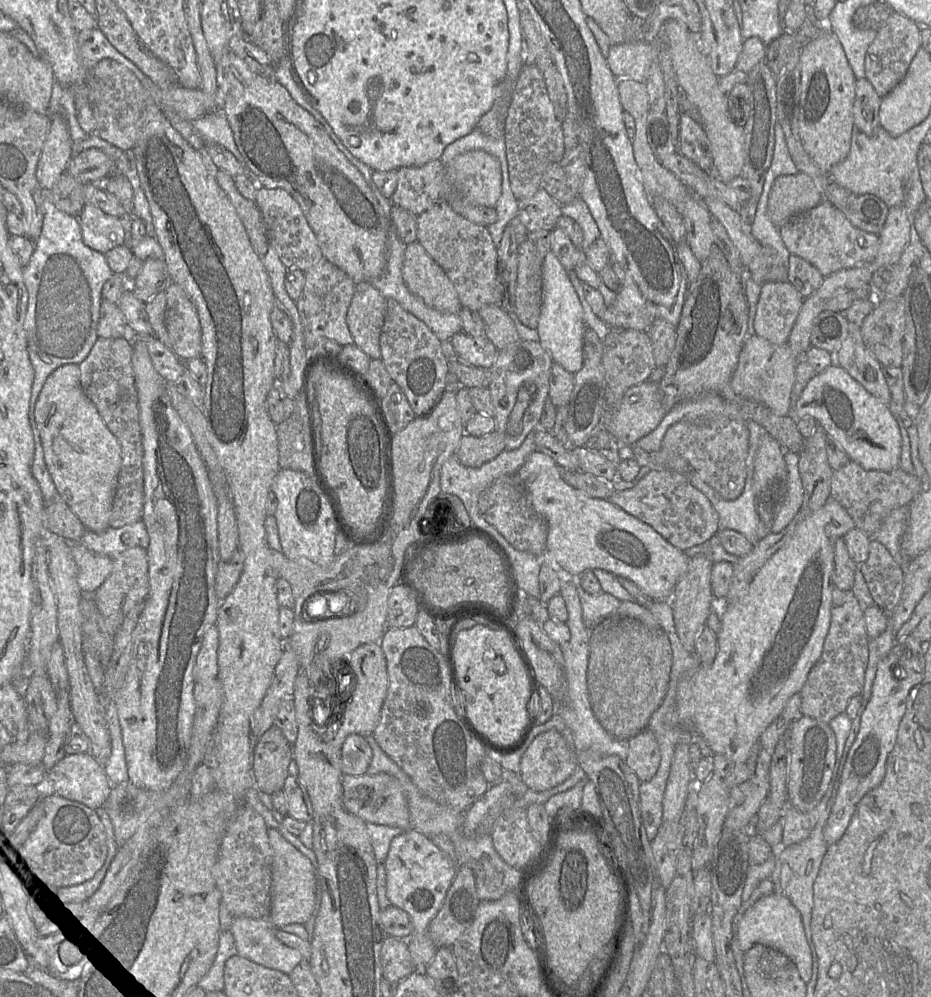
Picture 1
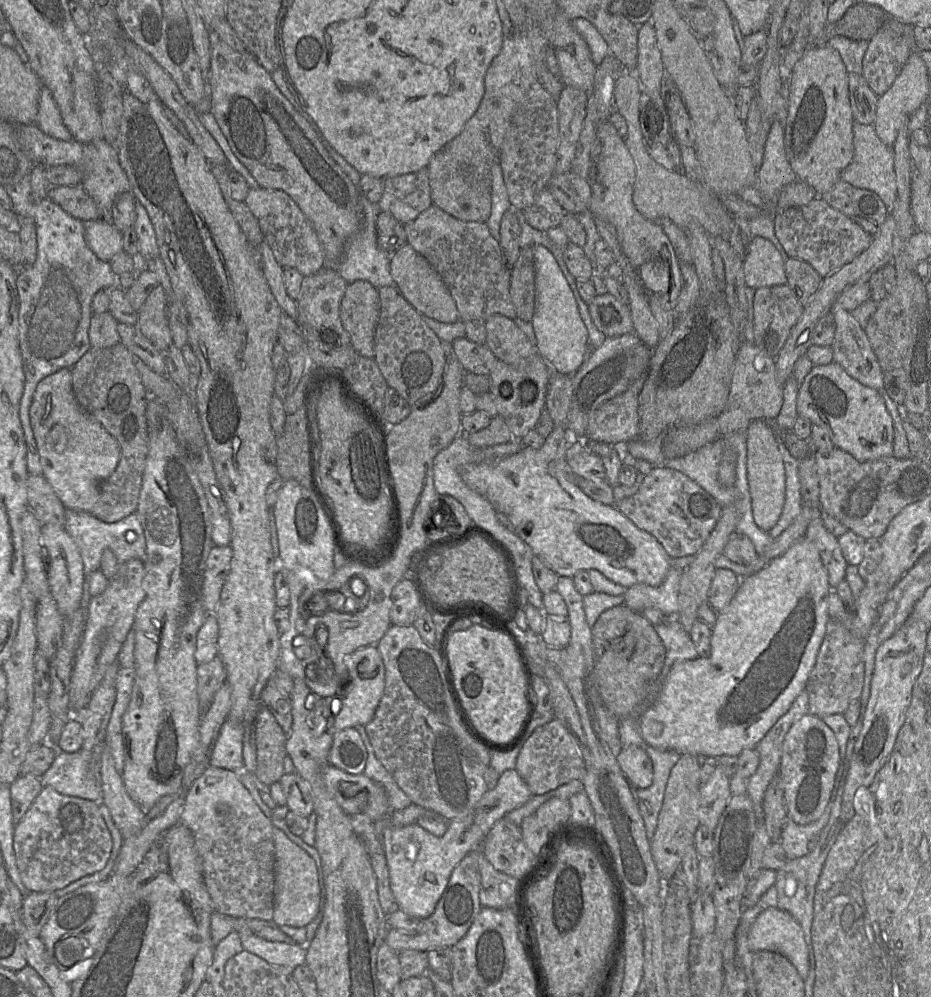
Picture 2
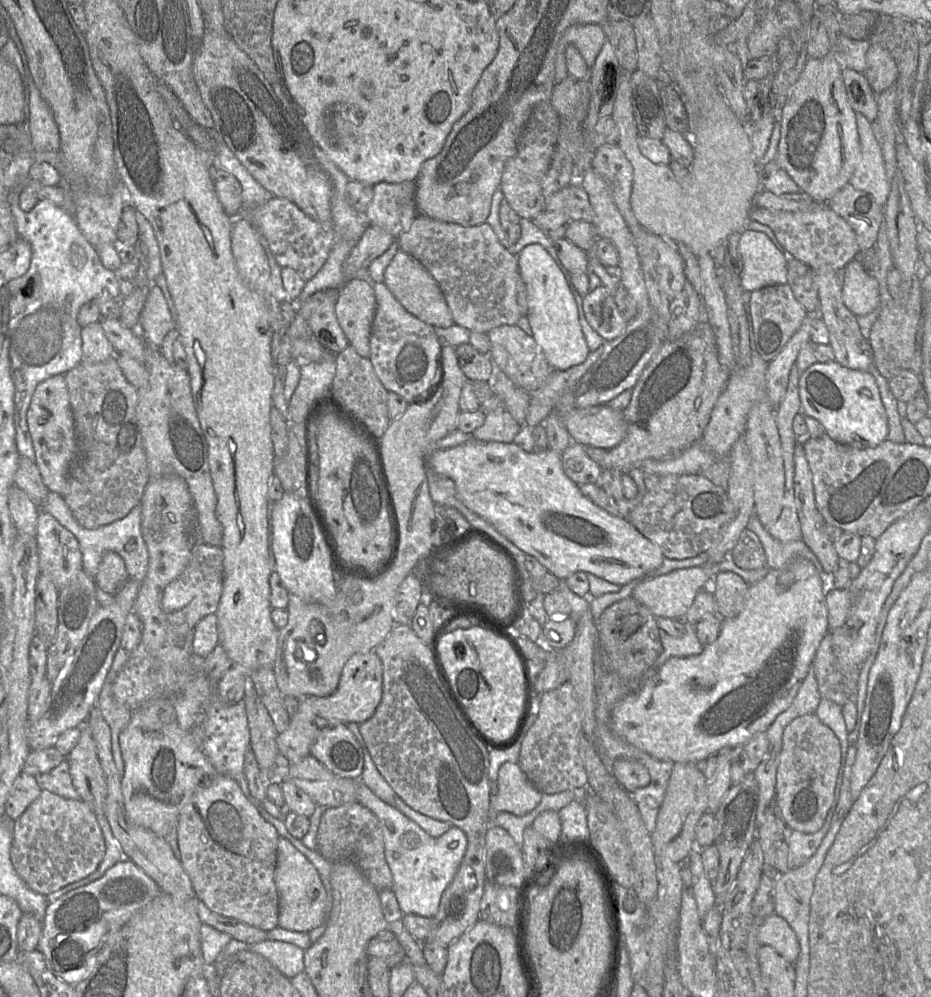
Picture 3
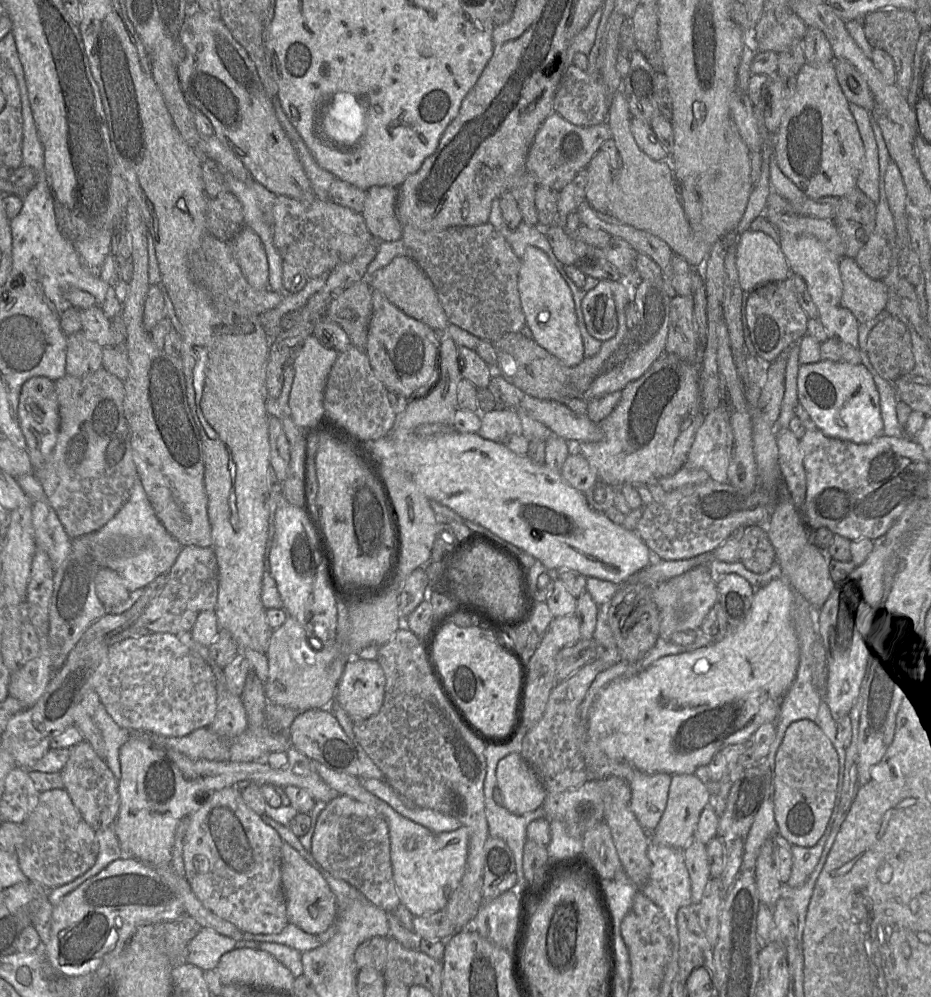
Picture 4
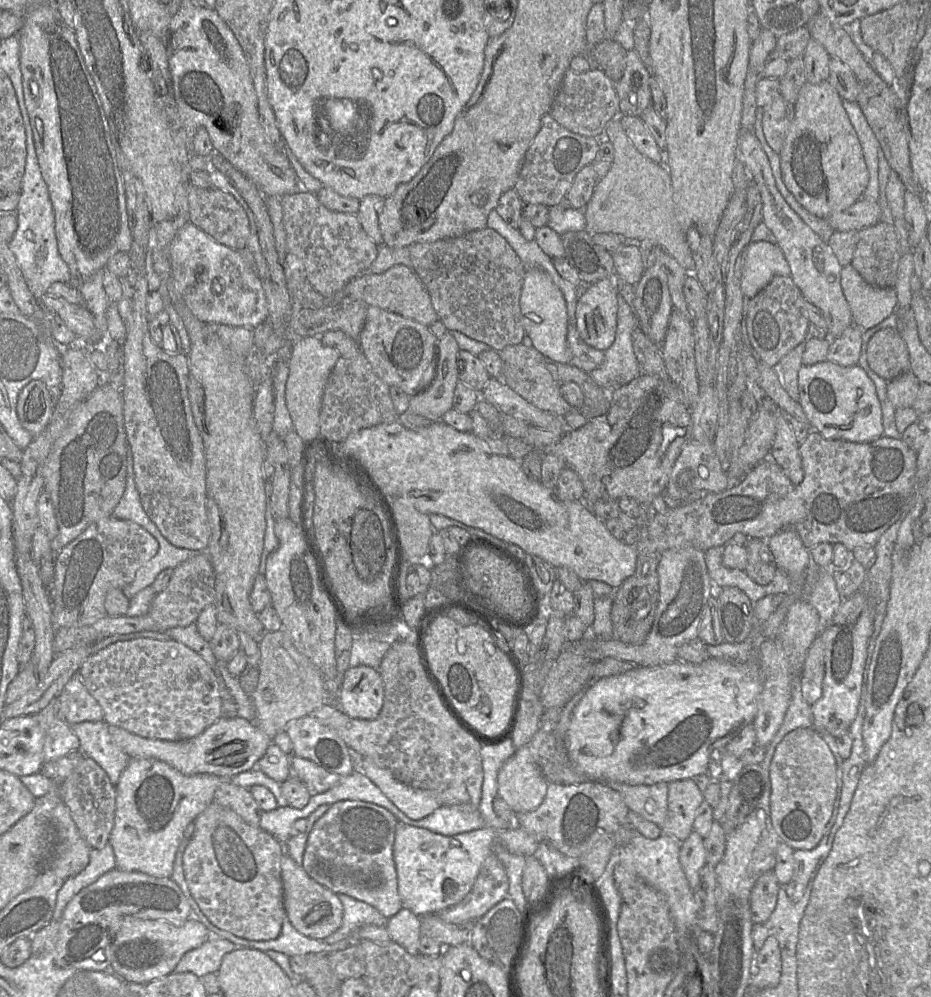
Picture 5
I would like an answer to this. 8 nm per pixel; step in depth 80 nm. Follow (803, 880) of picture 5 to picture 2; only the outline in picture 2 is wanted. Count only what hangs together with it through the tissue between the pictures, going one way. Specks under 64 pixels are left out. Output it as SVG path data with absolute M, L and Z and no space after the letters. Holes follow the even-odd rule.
M826 806L819 819L805 825L795 823L787 816L780 835L780 842L788 860L802 857L809 852L815 838L827 824L831 811L832 806Z

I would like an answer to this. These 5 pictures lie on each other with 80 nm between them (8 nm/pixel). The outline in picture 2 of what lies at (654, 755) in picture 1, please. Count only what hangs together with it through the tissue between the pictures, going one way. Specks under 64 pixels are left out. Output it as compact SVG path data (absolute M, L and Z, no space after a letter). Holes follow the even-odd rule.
M630 745L623 747L617 762L631 786L647 788L653 781L653 763L644 748Z

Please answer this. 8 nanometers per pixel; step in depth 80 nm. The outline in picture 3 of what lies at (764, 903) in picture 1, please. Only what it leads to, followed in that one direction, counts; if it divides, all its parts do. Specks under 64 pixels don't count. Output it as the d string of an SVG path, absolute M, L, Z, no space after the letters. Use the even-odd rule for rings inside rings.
M773 913L765 918L758 933L760 945L773 947L794 964L800 955L800 944L794 930L781 916Z

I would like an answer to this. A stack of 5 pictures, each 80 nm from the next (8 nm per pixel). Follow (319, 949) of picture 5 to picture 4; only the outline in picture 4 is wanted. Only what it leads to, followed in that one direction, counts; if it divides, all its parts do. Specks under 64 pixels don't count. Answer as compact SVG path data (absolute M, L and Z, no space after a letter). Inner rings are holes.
M288 923L285 928L277 934L249 934L244 933L243 940L251 940L257 943L269 942L278 943L296 949L300 953L315 949L321 945L316 935L308 934L292 923Z

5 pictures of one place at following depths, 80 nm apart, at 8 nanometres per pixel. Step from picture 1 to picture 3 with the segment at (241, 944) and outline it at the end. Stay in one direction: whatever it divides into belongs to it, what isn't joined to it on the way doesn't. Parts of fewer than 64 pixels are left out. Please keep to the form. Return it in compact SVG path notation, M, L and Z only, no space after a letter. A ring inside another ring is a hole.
M264 940L250 944L249 950L260 954L276 970L289 979L304 971L303 956L305 950L294 944Z

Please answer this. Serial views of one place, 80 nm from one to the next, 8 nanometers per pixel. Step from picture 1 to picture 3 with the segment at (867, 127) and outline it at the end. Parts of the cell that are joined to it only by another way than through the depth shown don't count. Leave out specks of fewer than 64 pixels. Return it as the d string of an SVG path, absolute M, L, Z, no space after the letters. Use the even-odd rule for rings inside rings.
M846 67L843 68L842 76L853 110L863 114L868 121L875 121L878 113L877 94L865 74Z

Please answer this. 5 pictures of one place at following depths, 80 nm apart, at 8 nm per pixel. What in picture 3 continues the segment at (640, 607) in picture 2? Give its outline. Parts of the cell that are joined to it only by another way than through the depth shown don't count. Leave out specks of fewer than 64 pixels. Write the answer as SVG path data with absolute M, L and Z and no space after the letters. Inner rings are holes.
M705 564L697 567L677 569L668 574L650 577L641 581L632 591L631 596L648 608L654 616L682 620L696 594L704 586L708 586L713 581L715 575L716 565Z

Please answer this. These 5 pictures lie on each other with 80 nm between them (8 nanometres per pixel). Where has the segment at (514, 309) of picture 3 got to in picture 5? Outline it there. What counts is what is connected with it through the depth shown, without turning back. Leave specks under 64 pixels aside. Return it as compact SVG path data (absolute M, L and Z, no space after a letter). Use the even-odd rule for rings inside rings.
M486 227L460 237L413 243L408 247L414 256L416 274L427 289L432 305L448 331L459 331L488 344L497 352L508 345L522 342L525 331L520 311L520 295L526 270L515 251L498 232Z

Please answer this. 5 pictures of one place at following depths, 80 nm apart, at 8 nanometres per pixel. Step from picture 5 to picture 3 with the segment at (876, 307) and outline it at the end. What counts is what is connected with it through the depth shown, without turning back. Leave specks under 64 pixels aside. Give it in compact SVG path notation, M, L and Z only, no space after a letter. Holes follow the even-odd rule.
M859 259L847 263L842 270L842 278L842 301L855 316L866 315L879 305L878 282Z

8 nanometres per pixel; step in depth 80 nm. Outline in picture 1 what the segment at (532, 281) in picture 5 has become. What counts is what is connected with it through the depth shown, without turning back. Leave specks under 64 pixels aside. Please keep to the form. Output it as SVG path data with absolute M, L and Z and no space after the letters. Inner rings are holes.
M549 251L542 266L543 299L537 325L539 343L551 355L553 362L560 364L569 373L575 374L584 365L583 334L585 322L578 296L570 282L568 273Z

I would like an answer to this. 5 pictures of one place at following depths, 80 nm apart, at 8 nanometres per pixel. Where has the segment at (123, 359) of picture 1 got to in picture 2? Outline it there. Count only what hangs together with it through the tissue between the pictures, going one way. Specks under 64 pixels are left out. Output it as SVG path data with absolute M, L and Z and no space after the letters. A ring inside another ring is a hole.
M121 342L109 348L90 348L71 368L71 374L72 390L79 405L100 422L120 446L119 463L113 474L100 484L97 502L90 511L91 515L104 523L115 523L136 512L138 508L148 455L146 406L149 394L136 369L136 358Z

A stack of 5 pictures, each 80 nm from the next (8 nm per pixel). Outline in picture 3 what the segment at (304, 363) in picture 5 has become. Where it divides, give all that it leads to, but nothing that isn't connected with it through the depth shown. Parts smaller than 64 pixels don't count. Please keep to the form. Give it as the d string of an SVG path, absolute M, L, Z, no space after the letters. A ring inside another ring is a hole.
M335 359L302 363L298 385L288 404L290 422L302 423L313 401L330 391L335 371Z

